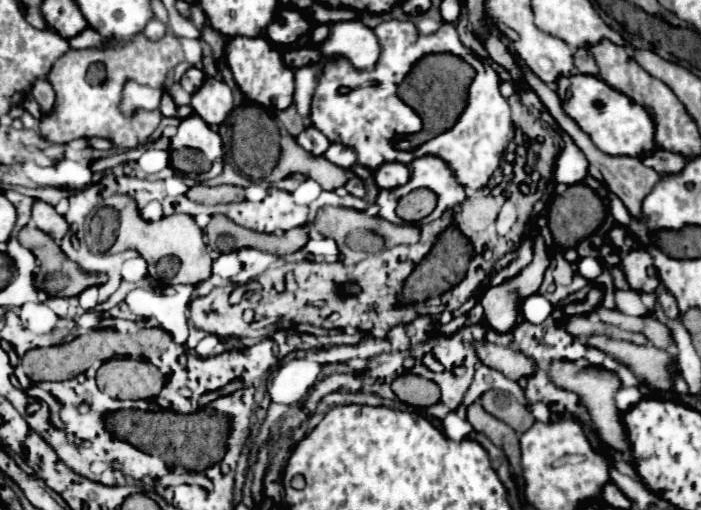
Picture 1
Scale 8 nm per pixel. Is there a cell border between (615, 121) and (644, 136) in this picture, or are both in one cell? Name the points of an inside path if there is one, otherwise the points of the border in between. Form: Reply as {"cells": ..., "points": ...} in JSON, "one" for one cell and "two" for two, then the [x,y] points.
{"cells":"one","points":[[628,135]]}

